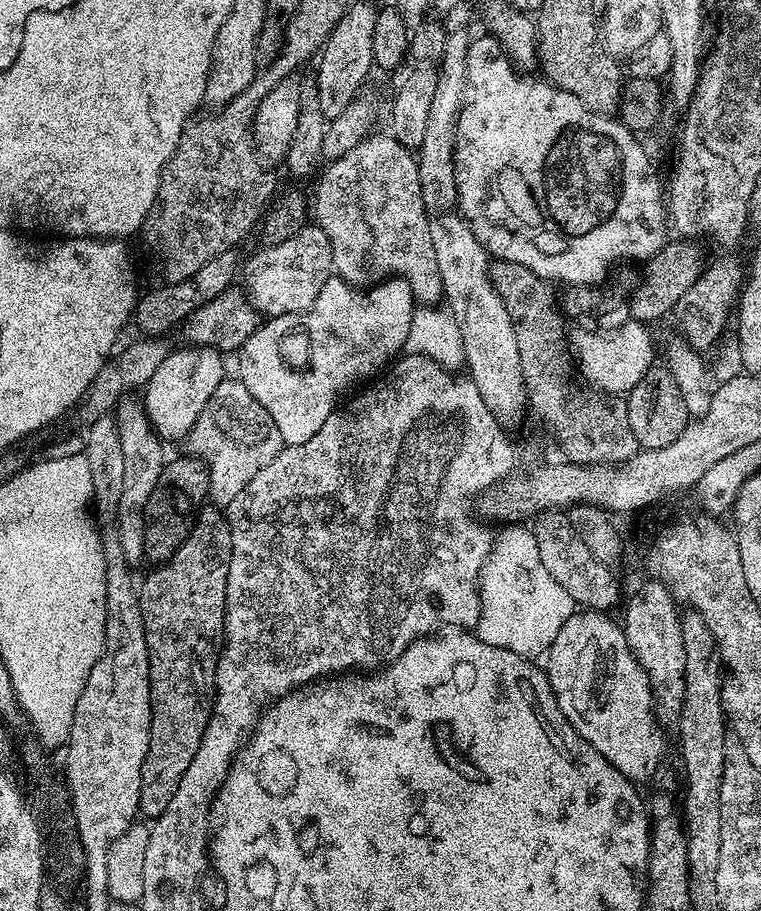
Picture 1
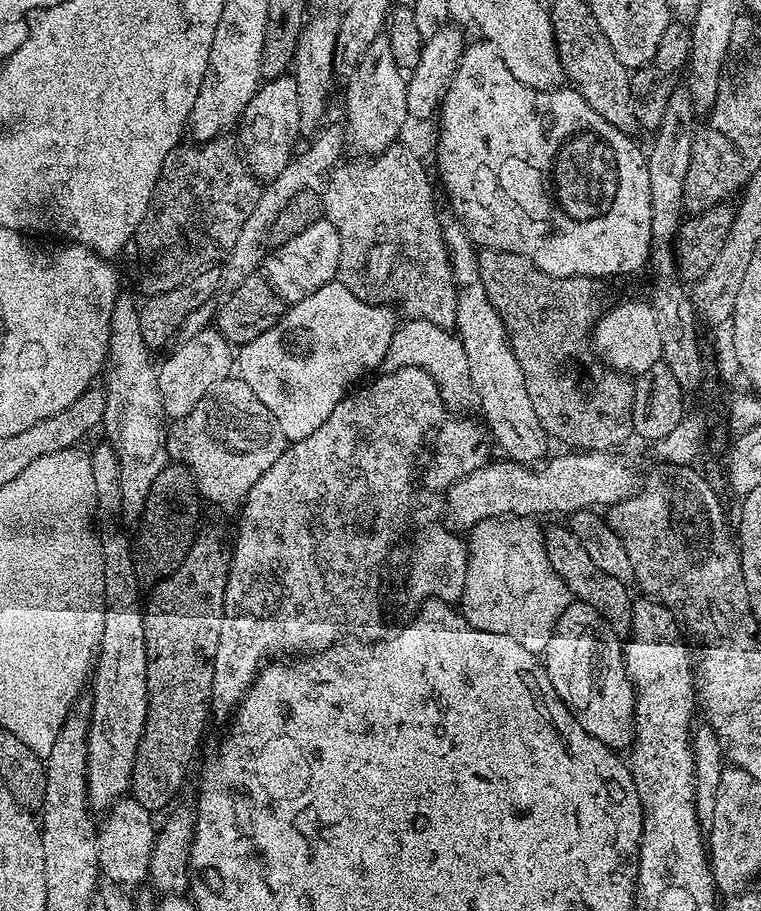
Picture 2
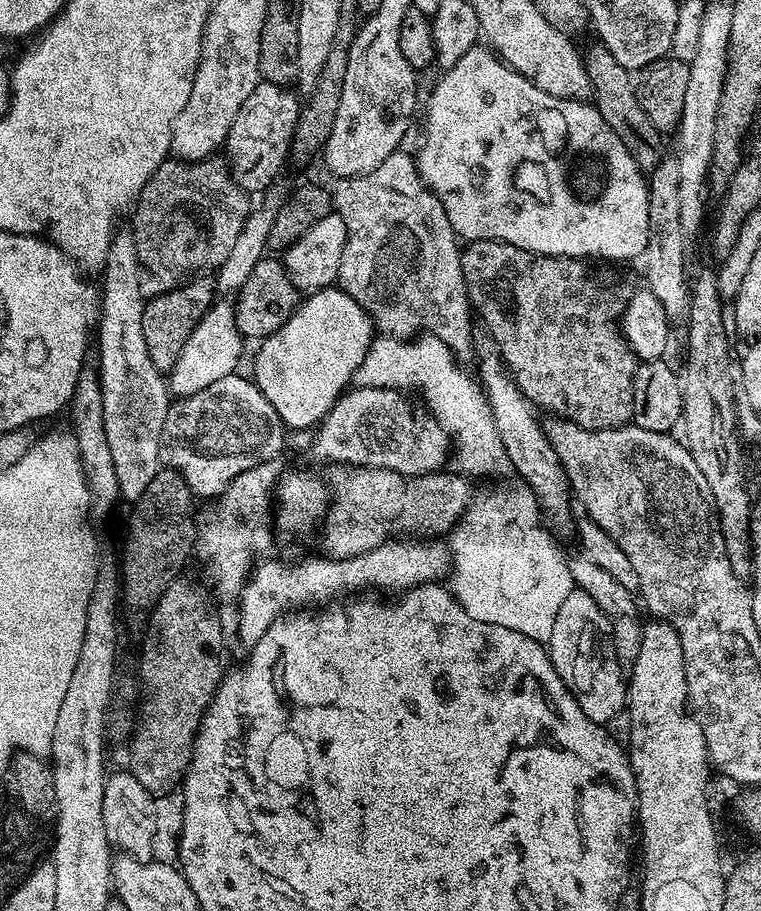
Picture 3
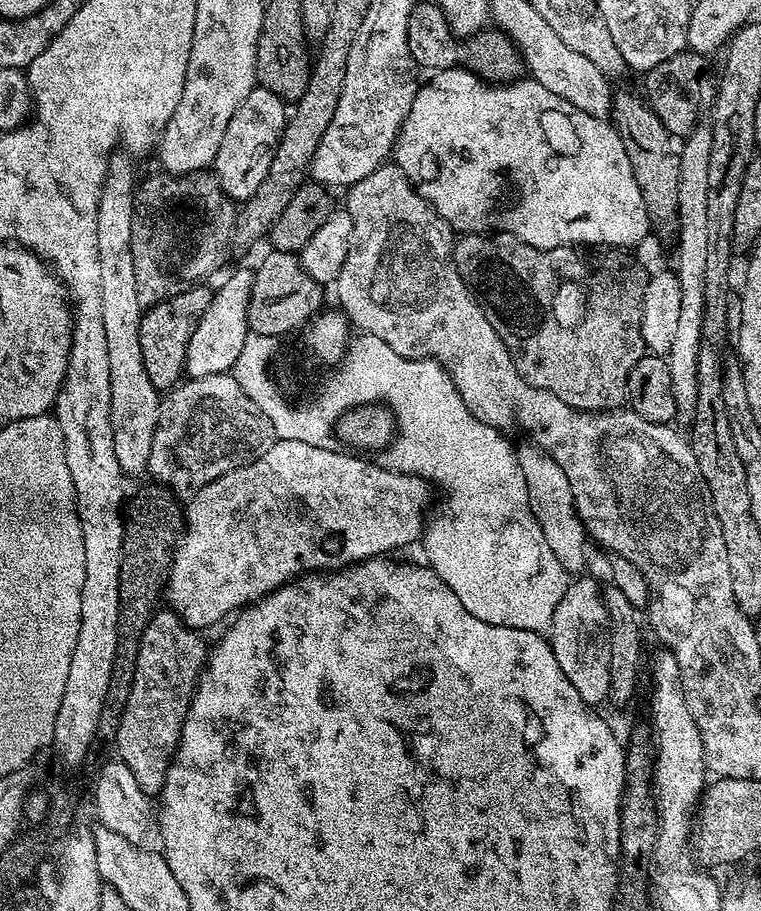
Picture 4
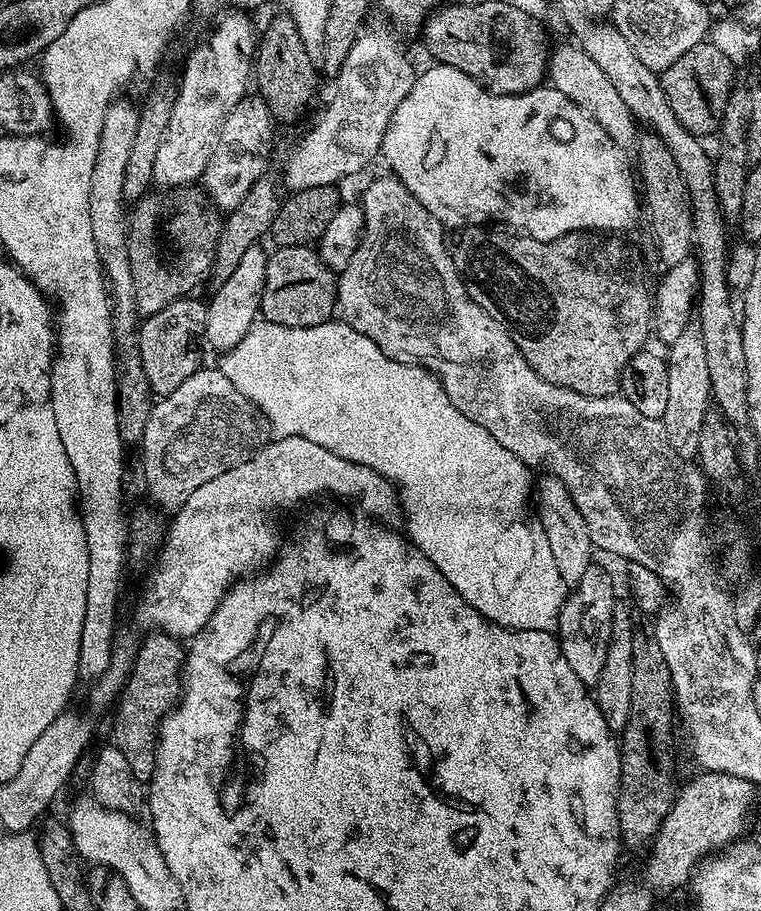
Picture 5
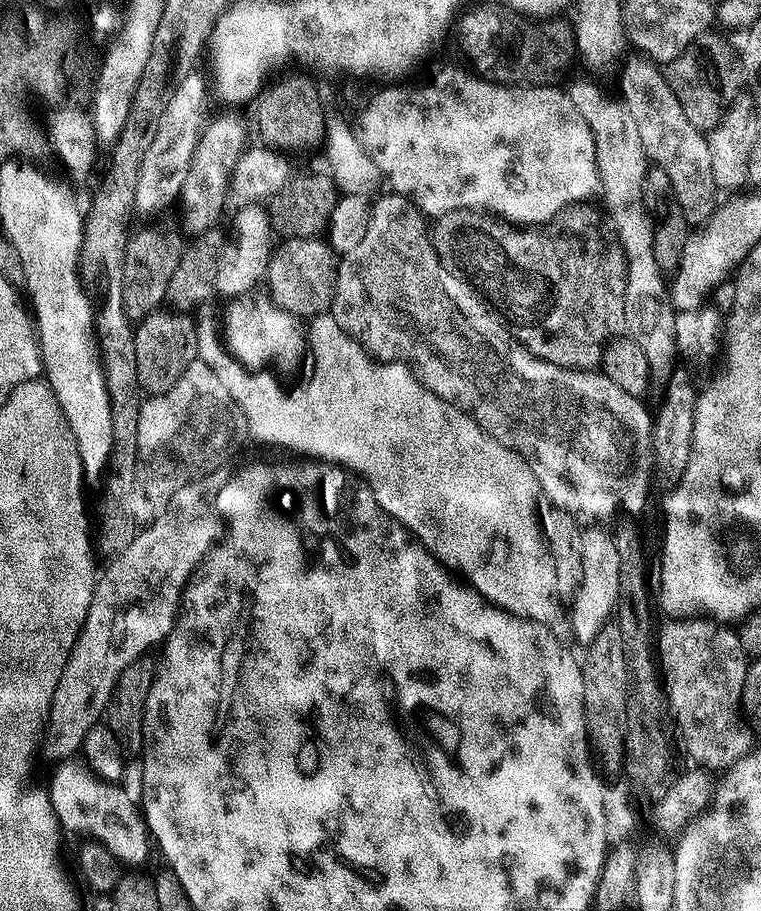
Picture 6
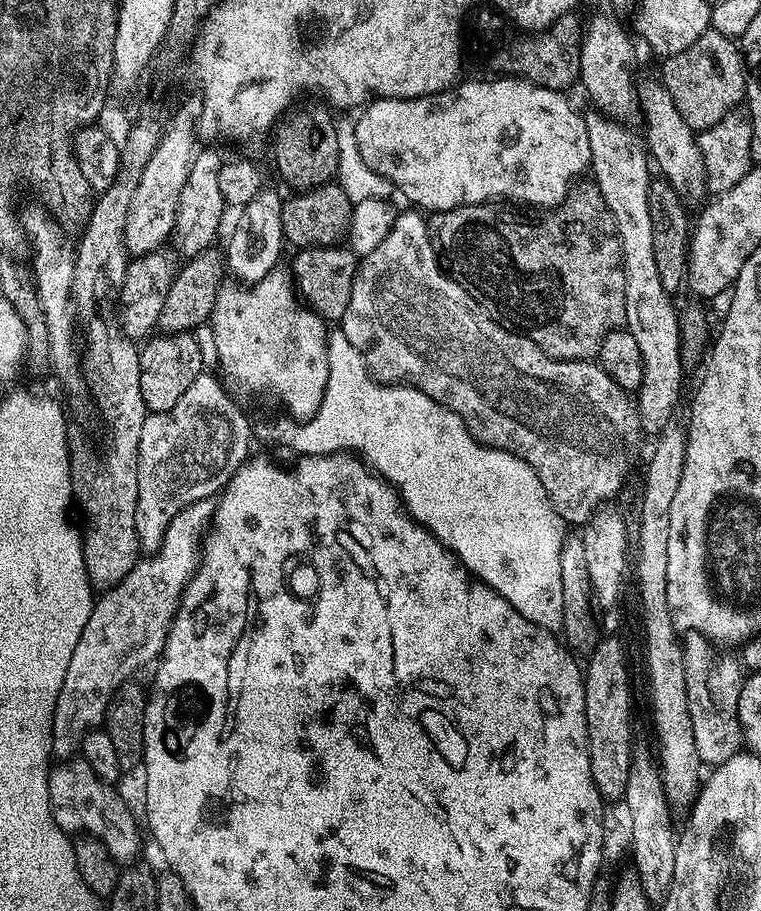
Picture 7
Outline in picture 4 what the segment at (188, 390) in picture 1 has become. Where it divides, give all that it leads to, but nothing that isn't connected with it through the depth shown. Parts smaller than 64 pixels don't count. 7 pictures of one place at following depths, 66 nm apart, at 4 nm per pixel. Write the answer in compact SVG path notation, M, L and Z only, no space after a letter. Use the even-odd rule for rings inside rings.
M251 267L240 268L220 289L217 287L213 291L210 306L206 306L206 314L202 314L186 350L184 370L189 377L213 376L219 372L228 374L238 362L238 354L242 354L242 346L250 335L248 307L253 275Z

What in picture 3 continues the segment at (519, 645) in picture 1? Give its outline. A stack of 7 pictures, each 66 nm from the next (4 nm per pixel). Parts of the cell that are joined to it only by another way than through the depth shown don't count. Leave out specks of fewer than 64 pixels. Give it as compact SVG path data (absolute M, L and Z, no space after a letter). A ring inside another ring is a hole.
M500 488L484 497L473 499L456 527L446 536L450 553L450 591L456 600L478 622L506 626L518 630L526 638L547 642L554 630L554 618L574 587L566 556L560 553L553 533L546 527L536 497L519 492L516 488Z

